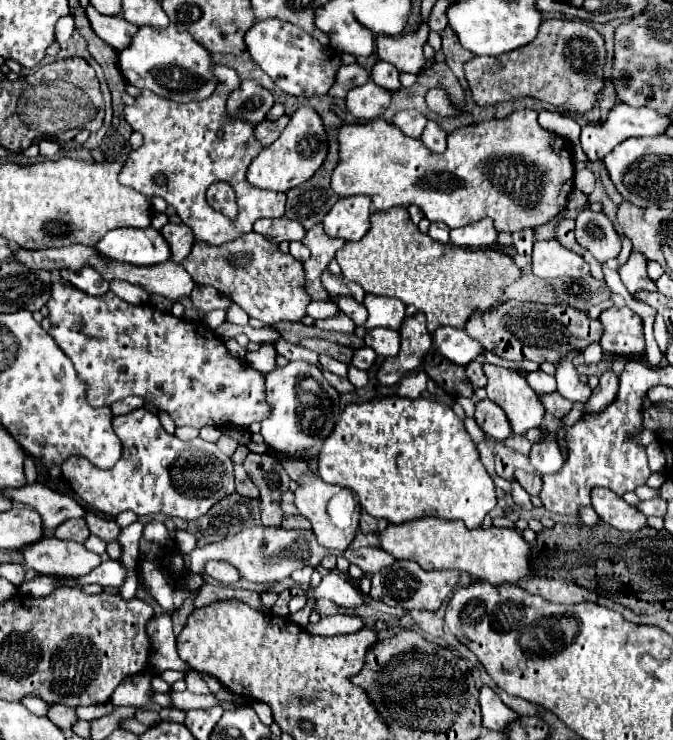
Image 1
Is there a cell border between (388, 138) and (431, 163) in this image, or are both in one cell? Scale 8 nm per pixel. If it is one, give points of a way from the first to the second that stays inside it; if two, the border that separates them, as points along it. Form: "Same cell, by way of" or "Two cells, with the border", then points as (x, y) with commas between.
Same cell, by way of (405, 156)

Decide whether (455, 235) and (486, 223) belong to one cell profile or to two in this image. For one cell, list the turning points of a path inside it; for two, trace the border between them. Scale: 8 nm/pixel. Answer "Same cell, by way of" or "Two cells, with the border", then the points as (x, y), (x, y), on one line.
Same cell, by way of (460, 239)

